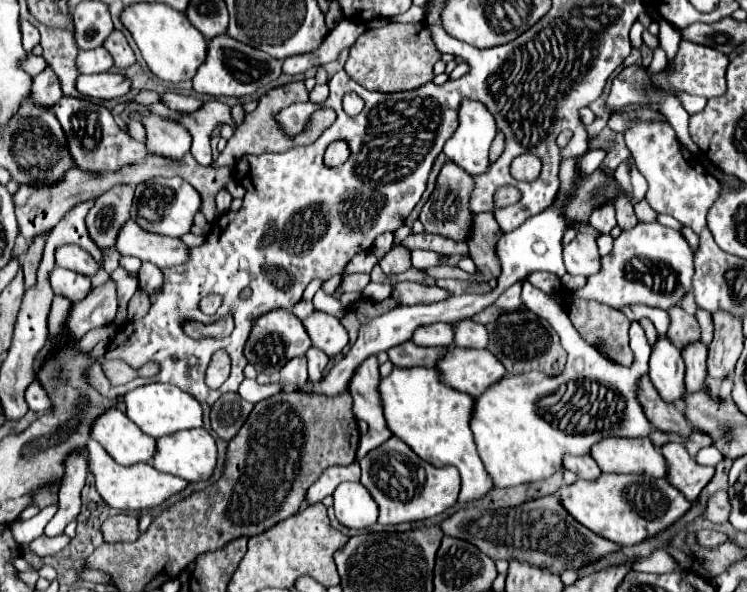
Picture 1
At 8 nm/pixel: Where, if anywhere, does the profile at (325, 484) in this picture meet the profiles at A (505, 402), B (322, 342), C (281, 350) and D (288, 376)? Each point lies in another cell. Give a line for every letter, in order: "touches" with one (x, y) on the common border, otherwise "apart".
A: apart
B: apart
C: apart
D: apart

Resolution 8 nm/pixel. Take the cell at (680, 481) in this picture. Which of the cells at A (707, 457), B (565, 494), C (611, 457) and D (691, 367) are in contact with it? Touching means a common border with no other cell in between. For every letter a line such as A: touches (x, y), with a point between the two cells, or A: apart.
A: touches (702, 464)
B: touches (678, 490)
C: touches (665, 462)
D: apart

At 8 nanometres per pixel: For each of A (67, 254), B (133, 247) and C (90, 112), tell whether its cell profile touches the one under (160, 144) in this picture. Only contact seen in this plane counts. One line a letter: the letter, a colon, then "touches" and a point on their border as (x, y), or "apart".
A: apart
B: apart
C: touches (147, 147)

